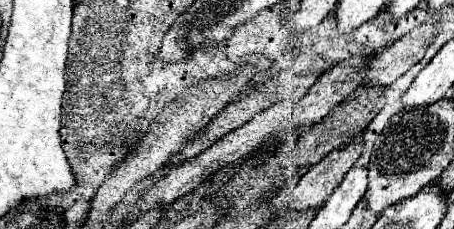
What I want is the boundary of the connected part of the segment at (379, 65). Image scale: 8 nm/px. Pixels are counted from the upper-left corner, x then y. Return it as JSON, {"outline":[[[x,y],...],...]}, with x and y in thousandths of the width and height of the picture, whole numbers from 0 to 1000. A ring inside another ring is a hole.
{"outline":[[[934,100],[916,118],[907,144],[868,179],[859,205],[850,205],[815,266],[815,301],[802,319],[797,371],[868,362],[885,319],[907,301],[934,249],[938,205],[960,144],[965,127],[952,100]]]}

